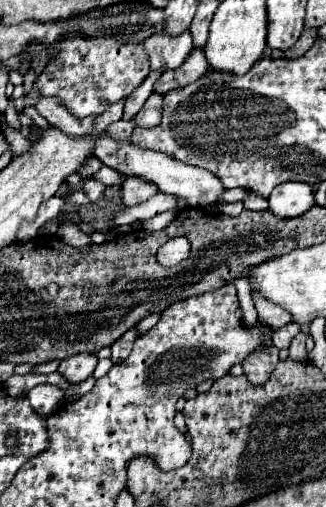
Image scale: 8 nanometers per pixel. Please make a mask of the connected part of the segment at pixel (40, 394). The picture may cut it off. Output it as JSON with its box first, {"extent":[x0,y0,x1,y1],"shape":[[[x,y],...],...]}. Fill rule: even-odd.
{"extent":[27,385,63,417],"shape":[[[37,385],[27,393],[27,399],[33,411],[37,411],[41,417],[47,417],[63,405],[63,391],[53,385]]]}

